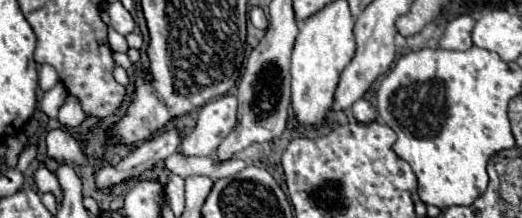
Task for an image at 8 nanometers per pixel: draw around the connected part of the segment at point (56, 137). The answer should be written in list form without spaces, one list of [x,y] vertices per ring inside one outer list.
[[[51,130],[47,134],[47,154],[59,162],[85,164],[85,156],[81,154],[79,142],[71,138],[71,134],[65,130]]]

